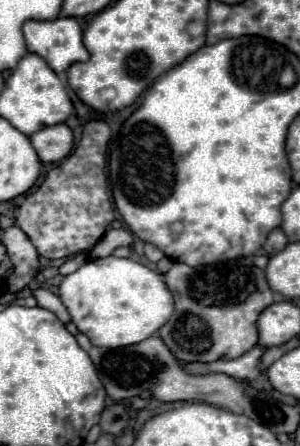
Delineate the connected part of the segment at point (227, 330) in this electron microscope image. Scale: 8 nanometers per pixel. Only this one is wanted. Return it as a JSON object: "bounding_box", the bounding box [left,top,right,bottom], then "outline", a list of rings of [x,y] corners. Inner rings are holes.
{"bounding_box":[159,257,273,363],"outline":[[[251,257],[203,267],[173,263],[165,273],[165,283],[175,297],[175,313],[159,329],[159,337],[177,359],[183,363],[235,359],[257,345],[255,321],[273,303],[273,291],[267,285],[265,271],[255,267]]]}

